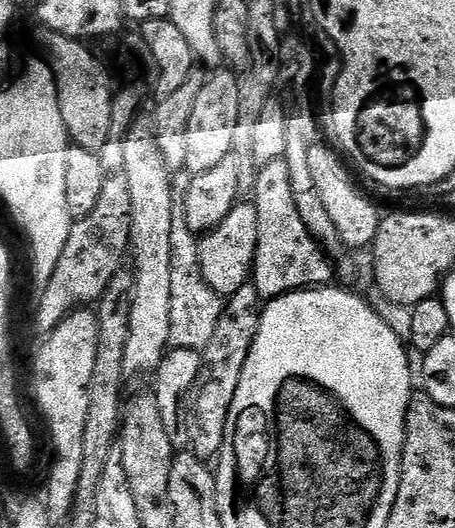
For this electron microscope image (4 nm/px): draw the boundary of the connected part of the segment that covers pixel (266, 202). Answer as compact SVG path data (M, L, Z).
M277 159L257 168L252 202L256 217L260 217L260 237L256 243L252 284L261 298L269 301L293 291L327 286L333 280L330 278L335 278L336 267L314 240L312 233L308 233L308 225L304 225L296 209L285 159Z

